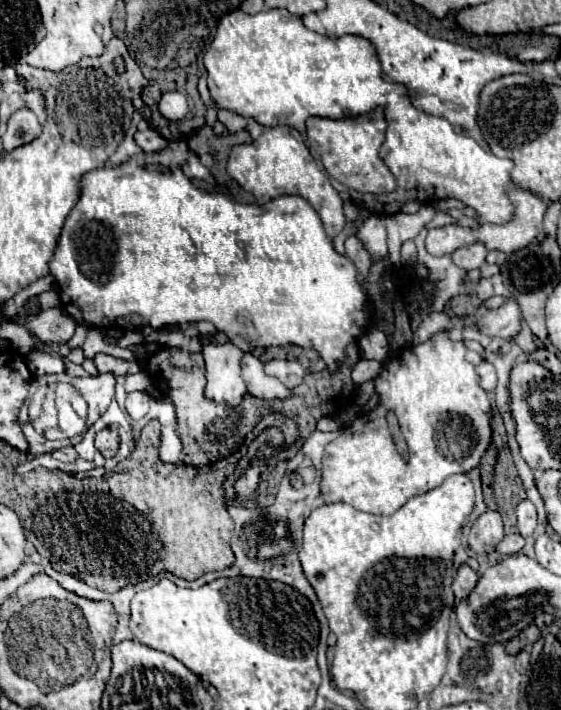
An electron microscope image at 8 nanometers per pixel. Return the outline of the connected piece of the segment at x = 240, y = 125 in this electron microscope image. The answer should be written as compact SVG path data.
M218 110L218 120L234 134L238 130L244 130L246 128L246 118L232 112L232 110Z

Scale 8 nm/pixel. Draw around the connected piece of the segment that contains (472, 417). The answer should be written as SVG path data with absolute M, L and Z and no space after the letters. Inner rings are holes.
M448 332L434 334L428 342L412 346L404 350L400 356L392 358L384 364L376 382L376 392L380 394L380 404L364 414L362 418L354 420L336 440L326 446L324 452L324 466L322 466L322 500L326 504L346 502L362 512L370 514L394 514L408 498L424 494L426 490L434 490L440 486L448 476L470 472L476 468L486 454L490 440L492 440L492 406L488 392L478 384L478 376L474 364L464 360L466 348L462 342L452 342ZM392 410L400 422L402 436L410 450L410 460L404 462L392 442L386 424L386 412Z

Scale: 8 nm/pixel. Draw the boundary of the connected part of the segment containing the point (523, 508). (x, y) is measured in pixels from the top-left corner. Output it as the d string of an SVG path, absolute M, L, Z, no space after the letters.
M522 500L516 508L516 516L518 516L518 532L528 538L534 534L534 528L536 528L536 508L530 500Z

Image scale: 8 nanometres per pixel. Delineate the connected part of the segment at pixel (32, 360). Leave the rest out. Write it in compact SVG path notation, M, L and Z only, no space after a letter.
M34 350L26 356L26 364L30 366L30 372L38 376L40 374L60 374L66 370L60 358L54 358L46 352L34 352Z

